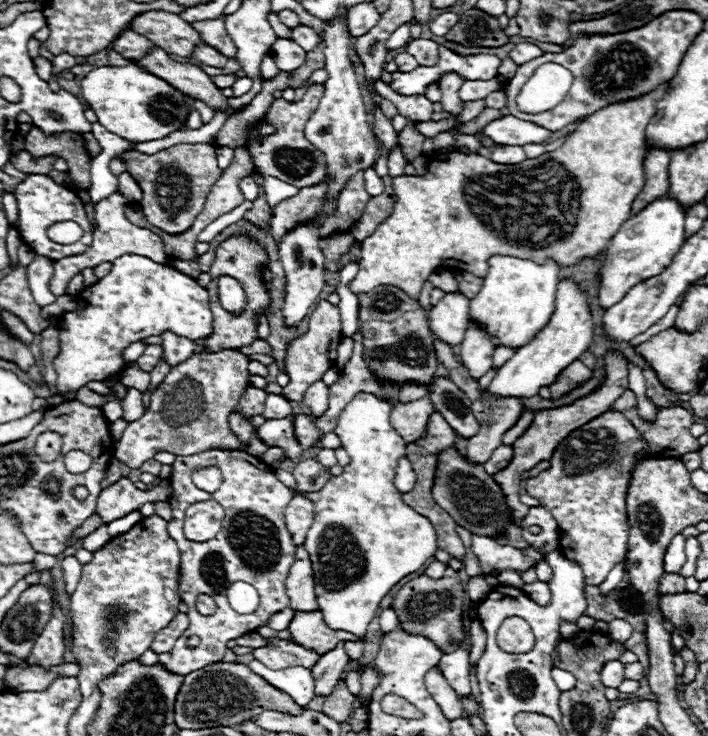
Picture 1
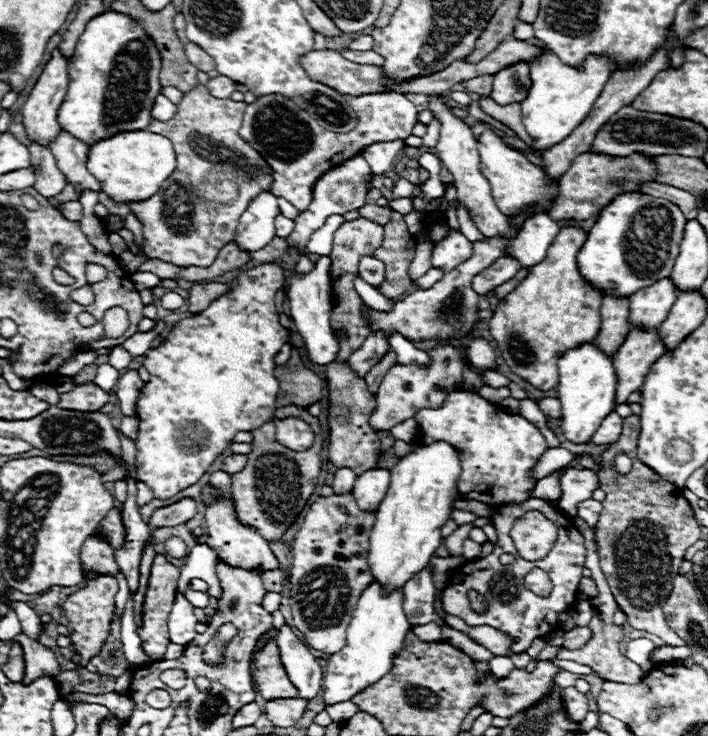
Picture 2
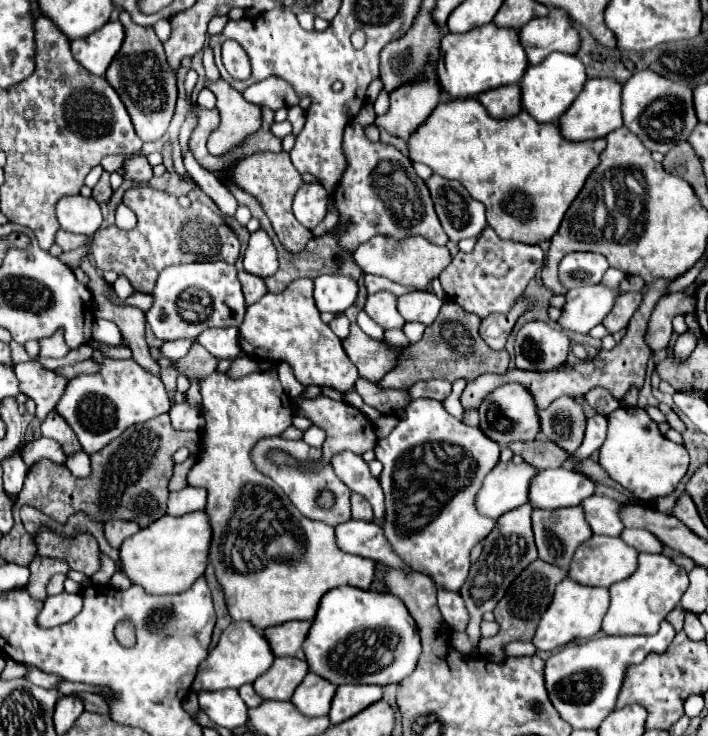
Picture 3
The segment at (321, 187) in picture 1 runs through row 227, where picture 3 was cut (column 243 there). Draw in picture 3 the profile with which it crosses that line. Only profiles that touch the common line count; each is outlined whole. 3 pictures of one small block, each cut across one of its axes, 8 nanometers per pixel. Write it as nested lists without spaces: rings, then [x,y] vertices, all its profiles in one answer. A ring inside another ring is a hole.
[[[240,272],[238,278],[240,278],[242,292],[244,292],[244,298],[246,298],[248,306],[254,304],[254,302],[258,302],[266,294],[266,286],[264,286],[262,278],[258,278],[254,274],[248,274],[248,272]]]

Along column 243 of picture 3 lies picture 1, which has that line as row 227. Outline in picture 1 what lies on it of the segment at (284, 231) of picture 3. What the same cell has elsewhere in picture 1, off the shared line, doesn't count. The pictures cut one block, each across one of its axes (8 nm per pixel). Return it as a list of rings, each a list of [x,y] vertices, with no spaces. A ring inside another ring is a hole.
[[[176,144],[156,154],[122,154],[128,164],[128,172],[142,188],[142,212],[152,226],[166,230],[168,234],[180,234],[192,226],[196,216],[204,210],[206,196],[212,184],[220,178],[222,170],[216,162],[216,150],[208,144]]]

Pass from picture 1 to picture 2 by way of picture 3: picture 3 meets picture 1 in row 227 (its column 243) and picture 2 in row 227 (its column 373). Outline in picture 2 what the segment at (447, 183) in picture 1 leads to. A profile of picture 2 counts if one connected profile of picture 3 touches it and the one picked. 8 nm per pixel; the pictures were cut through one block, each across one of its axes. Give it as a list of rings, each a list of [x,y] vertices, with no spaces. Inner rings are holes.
[[[562,226],[542,262],[528,268],[526,278],[498,302],[488,322],[500,356],[510,370],[528,380],[538,390],[552,390],[558,384],[558,358],[564,350],[582,342],[592,342],[600,330],[602,294],[578,272],[576,254],[586,240],[586,232],[576,226]]]

